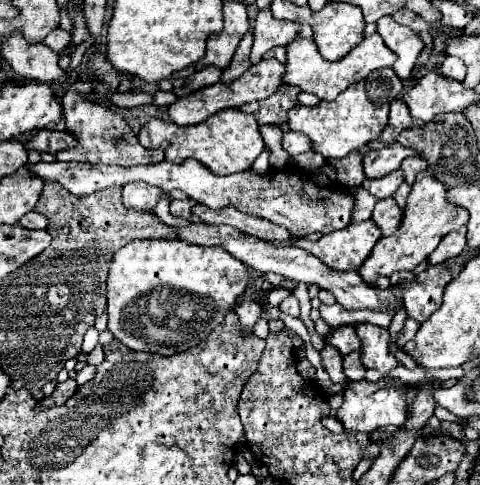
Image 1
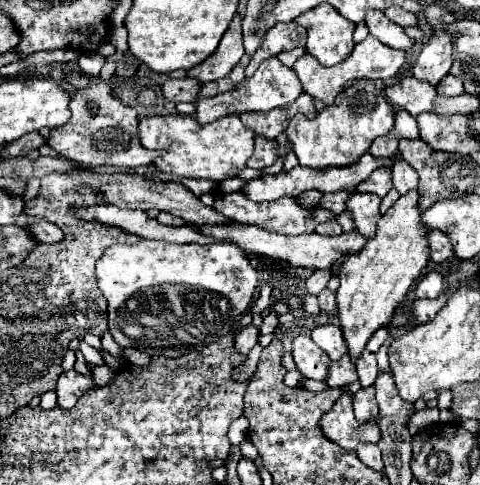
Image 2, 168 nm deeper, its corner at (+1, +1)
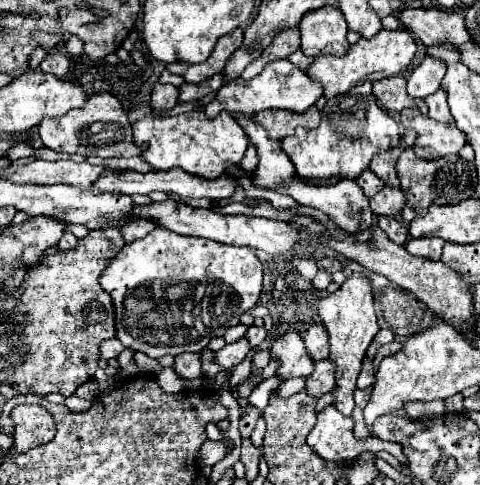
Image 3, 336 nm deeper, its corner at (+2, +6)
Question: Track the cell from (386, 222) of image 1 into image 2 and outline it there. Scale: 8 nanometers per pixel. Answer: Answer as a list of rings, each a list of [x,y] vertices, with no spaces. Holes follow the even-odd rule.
[[[352,191],[350,197],[346,199],[346,211],[352,215],[354,229],[358,229],[358,233],[362,233],[368,239],[374,237],[376,233],[376,223],[380,219],[378,207],[380,207],[380,197],[374,193]]]

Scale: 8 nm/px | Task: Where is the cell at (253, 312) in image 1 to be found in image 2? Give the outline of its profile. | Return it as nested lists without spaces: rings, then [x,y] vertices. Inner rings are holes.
[[[248,325],[248,327],[244,327],[244,329],[238,333],[238,337],[236,337],[236,341],[234,341],[234,349],[236,349],[240,355],[248,355],[250,349],[252,349],[256,343],[258,343],[258,329],[256,329],[254,325]]]

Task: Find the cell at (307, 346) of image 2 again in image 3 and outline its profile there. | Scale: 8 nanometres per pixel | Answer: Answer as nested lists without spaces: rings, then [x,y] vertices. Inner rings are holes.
[[[297,332],[279,336],[271,346],[271,356],[277,356],[281,360],[277,374],[285,380],[293,376],[309,376],[315,368],[315,360],[309,356],[303,336]]]

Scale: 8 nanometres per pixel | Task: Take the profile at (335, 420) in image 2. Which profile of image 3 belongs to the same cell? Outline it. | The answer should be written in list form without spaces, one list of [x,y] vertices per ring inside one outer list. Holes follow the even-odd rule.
[[[329,404],[323,412],[317,414],[317,424],[309,432],[307,442],[309,446],[313,446],[313,450],[317,450],[317,454],[321,454],[321,458],[327,458],[329,462],[347,460],[363,452],[377,454],[379,450],[387,450],[405,464],[405,456],[399,444],[389,444],[375,436],[369,436],[367,440],[357,440],[353,427],[354,422],[350,416],[346,418],[339,414],[335,404]]]

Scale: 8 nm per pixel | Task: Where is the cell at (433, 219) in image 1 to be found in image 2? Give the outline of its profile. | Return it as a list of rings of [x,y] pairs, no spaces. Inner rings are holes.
[[[410,191],[408,195],[402,195],[378,219],[378,231],[372,239],[364,243],[362,251],[348,255],[342,261],[342,269],[338,273],[340,287],[336,291],[336,301],[338,301],[338,321],[352,363],[360,359],[374,331],[390,323],[394,309],[402,303],[414,279],[428,265],[428,259],[430,259],[428,231],[420,223],[418,191]]]

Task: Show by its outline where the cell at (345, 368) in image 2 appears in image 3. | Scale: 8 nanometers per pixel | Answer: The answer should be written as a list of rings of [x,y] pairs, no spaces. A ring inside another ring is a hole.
[[[325,358],[325,360],[315,362],[315,372],[311,376],[307,376],[305,390],[313,396],[323,396],[323,394],[331,392],[337,384],[335,372],[337,372],[337,366],[333,360]]]

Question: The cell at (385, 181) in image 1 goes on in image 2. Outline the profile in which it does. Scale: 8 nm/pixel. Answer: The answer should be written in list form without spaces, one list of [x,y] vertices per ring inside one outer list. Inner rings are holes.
[[[376,169],[366,181],[362,181],[356,187],[360,193],[376,193],[378,197],[384,197],[392,189],[390,169]]]

